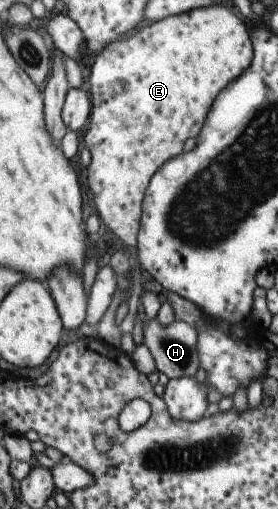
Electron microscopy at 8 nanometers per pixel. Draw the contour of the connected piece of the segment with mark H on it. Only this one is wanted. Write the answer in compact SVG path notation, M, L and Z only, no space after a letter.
M142 317L140 325L142 325L143 345L150 352L158 372L163 373L168 379L194 376L196 370L199 369L194 326L184 323L184 321L172 320L166 327L166 325L160 325L156 321L156 317L152 317L152 319Z

